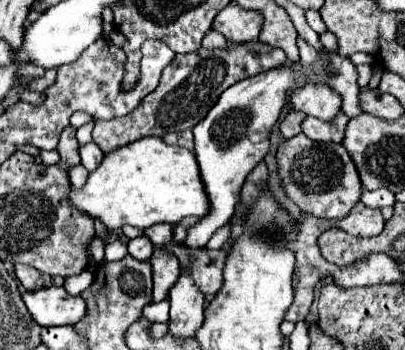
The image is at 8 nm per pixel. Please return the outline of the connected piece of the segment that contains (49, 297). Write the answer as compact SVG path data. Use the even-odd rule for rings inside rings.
M46 287L22 295L30 315L40 327L62 327L78 323L88 307L82 297L72 297L64 287Z

